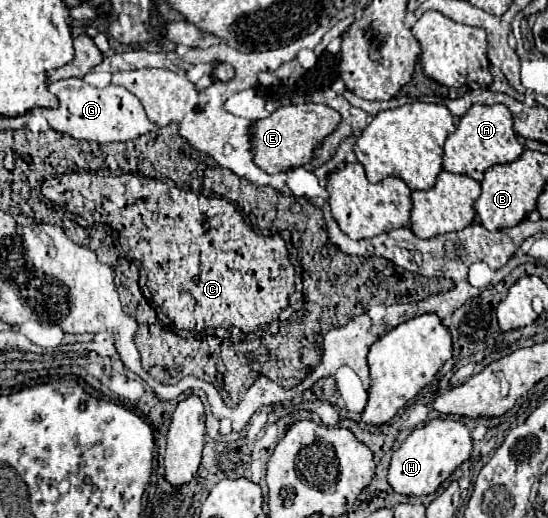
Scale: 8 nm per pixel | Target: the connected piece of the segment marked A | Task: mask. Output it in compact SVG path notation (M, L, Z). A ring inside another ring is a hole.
M473 104L457 122L457 130L447 136L443 148L443 168L453 174L465 174L473 180L483 180L483 172L493 164L513 162L521 156L523 146L513 132L511 112L503 104Z

